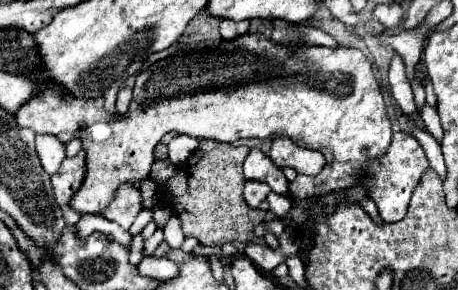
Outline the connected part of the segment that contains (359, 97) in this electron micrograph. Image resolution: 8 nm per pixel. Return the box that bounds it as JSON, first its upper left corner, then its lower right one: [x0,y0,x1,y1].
[16,33,392,213]

